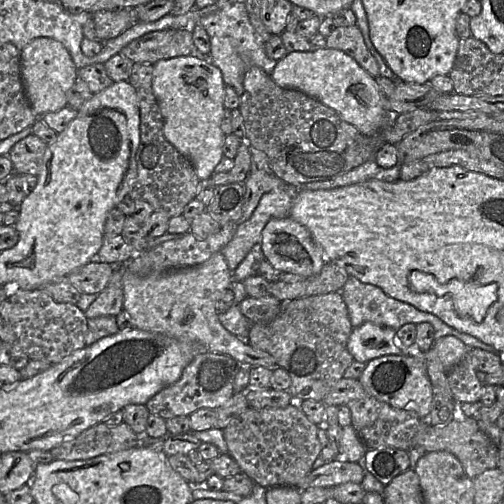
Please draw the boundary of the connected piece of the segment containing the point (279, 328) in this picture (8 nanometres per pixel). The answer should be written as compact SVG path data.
M339 291L302 297L288 303L285 311L281 310L272 321L252 324L249 344L271 354L289 373L289 392L293 400L322 401L354 361L347 348L353 326L346 303Z

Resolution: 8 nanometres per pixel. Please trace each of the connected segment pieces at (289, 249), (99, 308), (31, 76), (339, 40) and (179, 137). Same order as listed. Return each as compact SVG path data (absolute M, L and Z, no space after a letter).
M289 216L281 219L273 218L267 222L262 230L261 248L265 259L275 269L303 277L319 274L324 264L329 261L324 250L312 239L308 229Z
M114 268L106 288L101 291L84 312L87 319L101 316L117 316L123 310L123 270Z
M37 37L20 50L20 69L24 93L37 117L67 106L67 93L74 85L78 69L64 45L49 37Z
M357 25L336 27L326 38L326 47L338 49L356 60L372 77L380 76L379 65Z
M192 55L159 60L153 64L152 89L163 117L164 137L192 163L199 180L210 178L224 156L226 135L221 130L221 121L225 109L225 83L221 71L215 65Z

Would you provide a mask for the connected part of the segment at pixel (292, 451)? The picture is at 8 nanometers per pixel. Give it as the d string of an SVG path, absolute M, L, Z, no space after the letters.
M298 402L278 408L249 407L243 414L232 420L223 432L228 454L237 462L241 472L266 489L274 486L296 487L313 470L313 463L321 454L318 426L308 419Z

